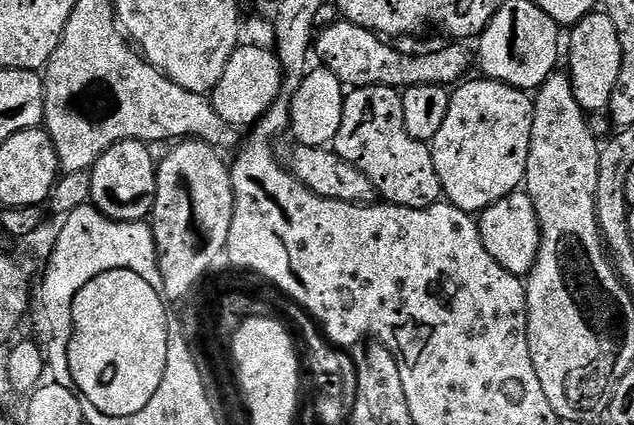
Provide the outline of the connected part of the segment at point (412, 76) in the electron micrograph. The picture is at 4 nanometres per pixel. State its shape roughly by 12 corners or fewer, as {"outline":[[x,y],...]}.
{"outline":[[337,20],[313,53],[346,88],[455,87],[463,45],[406,54]]}

